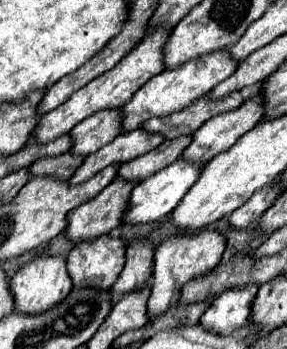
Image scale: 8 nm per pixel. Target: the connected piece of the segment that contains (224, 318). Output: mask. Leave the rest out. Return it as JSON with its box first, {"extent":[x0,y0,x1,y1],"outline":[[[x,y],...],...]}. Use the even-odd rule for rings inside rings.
{"extent":[201,285,259,333],"outline":[[[245,285],[243,289],[225,289],[223,295],[215,297],[211,307],[203,313],[201,323],[217,333],[231,333],[241,327],[249,315],[259,285]]]}

